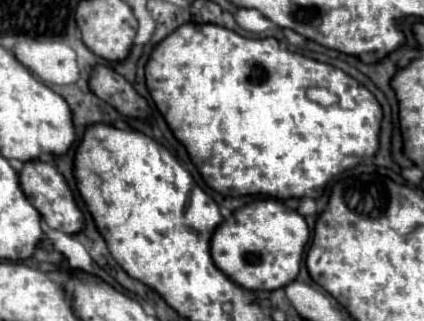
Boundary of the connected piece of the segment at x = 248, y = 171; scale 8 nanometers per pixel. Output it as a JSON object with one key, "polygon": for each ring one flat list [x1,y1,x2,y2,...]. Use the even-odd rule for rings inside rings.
{"polygon":[[184,24,178,30,174,30,170,36,166,36,154,48,154,52,152,52,152,56,146,64,146,86,148,86,148,92,150,92,152,100,156,102,158,110,166,118,170,130,174,132,174,136,186,146,186,150,188,150,192,162,198,166,204,182,210,188,214,188,216,192,224,194,224,196,270,196,270,198,276,198,276,200,320,198,334,176,354,168,356,164,362,164,366,158,374,158,380,150,380,126,382,126,384,114,382,114,382,106,372,96,372,92,368,88,364,88,360,82,356,82,352,76,348,76,346,72,342,72,342,70,338,70,330,64,316,62,316,60,312,60,312,58,308,58,300,52,286,50,274,38,252,40,252,38,244,38,244,36,236,34,234,30,214,26,214,24],[312,86,324,86,330,92,334,92,340,98,338,104,332,104,332,106,324,108,324,106,308,100,306,90,312,88]]}

